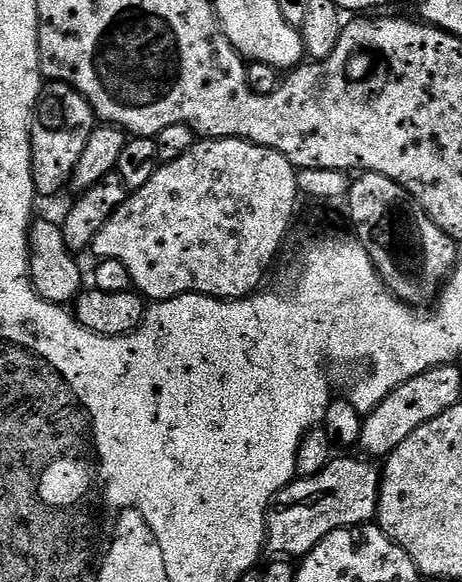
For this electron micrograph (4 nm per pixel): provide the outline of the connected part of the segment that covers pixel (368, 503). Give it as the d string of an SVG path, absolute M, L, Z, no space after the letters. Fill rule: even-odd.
M351 454L340 456L343 456L340 460L339 457L332 459L331 463L325 466L325 470L321 470L321 474L296 478L275 495L275 502L267 514L265 548L268 553L276 552L279 555L276 557L279 558L291 558L287 556L302 558L308 556L326 536L333 534L333 530L358 528L360 524L369 524L376 519L379 510L380 465L367 458L354 460Z

